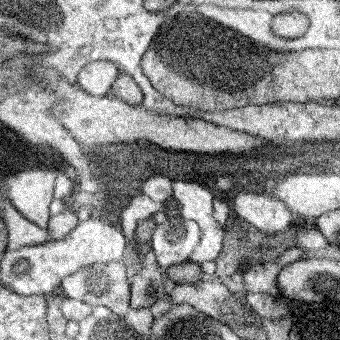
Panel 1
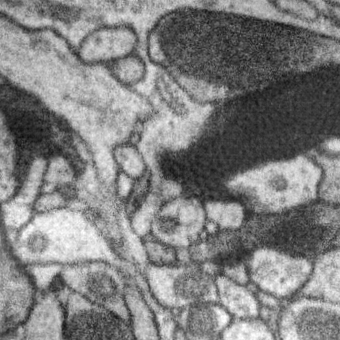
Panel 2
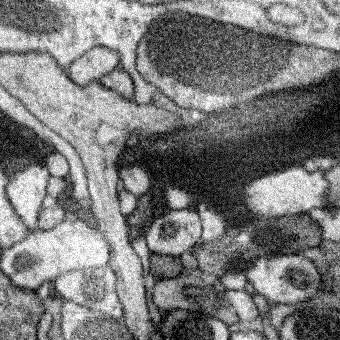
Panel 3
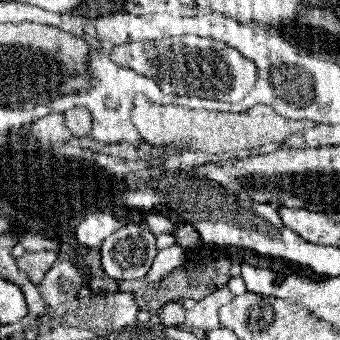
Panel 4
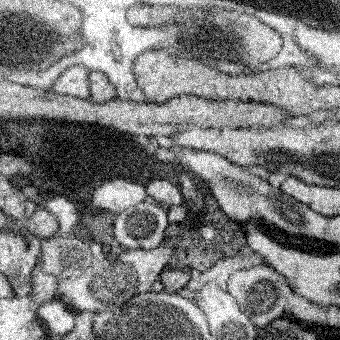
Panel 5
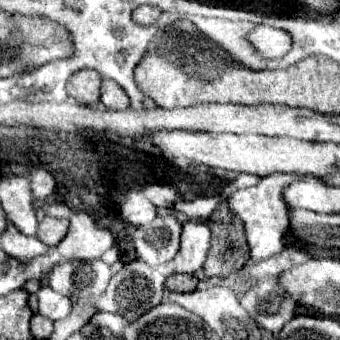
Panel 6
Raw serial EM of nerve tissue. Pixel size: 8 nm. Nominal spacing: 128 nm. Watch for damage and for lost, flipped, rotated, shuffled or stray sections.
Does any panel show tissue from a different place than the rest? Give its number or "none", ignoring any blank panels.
none

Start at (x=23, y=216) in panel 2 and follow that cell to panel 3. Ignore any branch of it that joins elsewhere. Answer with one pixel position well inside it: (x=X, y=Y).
(x=26, y=192)

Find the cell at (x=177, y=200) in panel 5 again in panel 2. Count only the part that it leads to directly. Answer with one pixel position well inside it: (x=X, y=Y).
(x=127, y=157)

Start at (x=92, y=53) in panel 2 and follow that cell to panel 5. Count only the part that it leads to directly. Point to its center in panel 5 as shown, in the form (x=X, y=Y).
(x=75, y=82)

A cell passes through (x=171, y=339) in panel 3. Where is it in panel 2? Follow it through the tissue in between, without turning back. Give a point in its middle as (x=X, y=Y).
(x=205, y=322)

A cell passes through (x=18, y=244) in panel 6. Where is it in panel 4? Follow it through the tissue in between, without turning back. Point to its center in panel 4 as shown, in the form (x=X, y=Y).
(x=7, y=302)

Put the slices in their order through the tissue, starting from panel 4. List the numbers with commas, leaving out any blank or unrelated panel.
4, 5, 6, 1, 3, 2

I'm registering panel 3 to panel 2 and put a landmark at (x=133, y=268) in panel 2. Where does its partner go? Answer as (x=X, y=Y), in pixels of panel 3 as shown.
(x=133, y=275)

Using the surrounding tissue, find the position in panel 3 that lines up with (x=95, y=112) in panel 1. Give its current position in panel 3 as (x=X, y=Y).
(x=85, y=112)

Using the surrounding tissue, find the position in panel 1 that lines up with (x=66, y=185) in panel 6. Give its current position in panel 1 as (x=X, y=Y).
(x=76, y=185)

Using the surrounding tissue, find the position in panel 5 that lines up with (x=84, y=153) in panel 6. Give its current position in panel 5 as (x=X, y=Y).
(x=75, y=139)

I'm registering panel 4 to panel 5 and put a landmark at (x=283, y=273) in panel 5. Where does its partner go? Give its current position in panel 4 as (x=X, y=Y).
(x=275, y=296)

